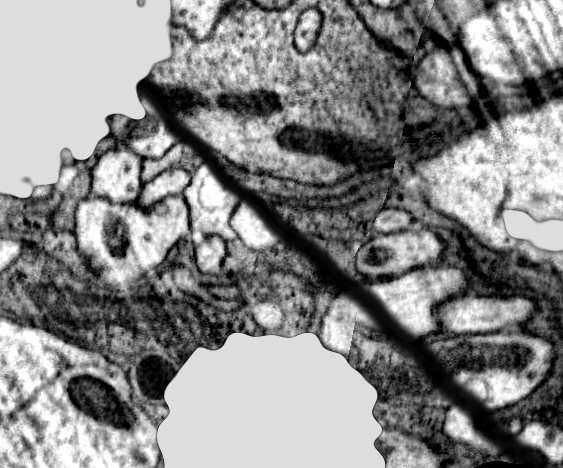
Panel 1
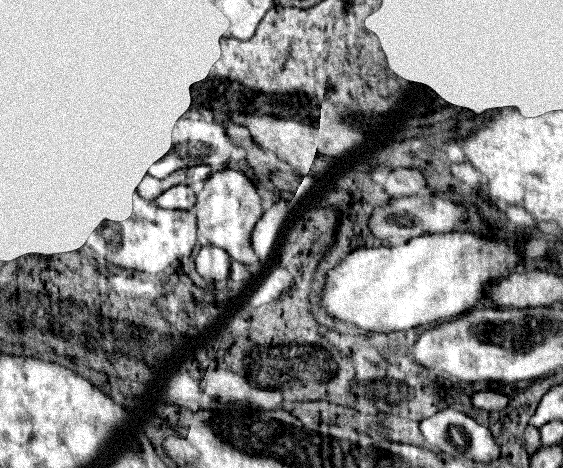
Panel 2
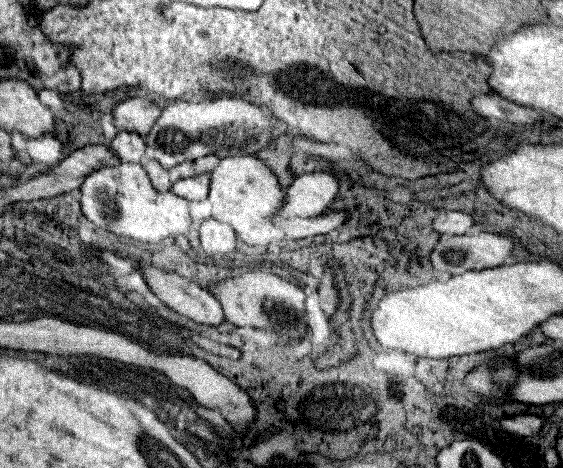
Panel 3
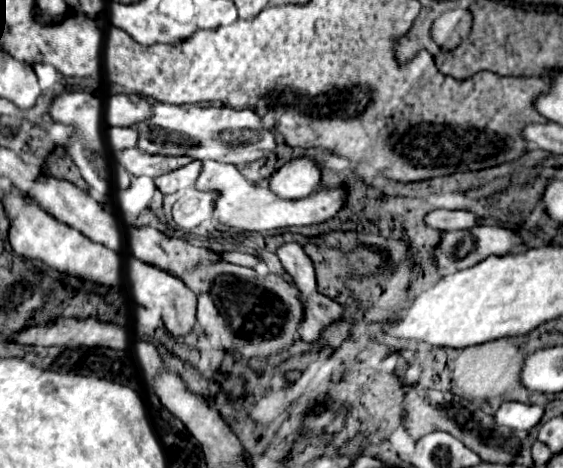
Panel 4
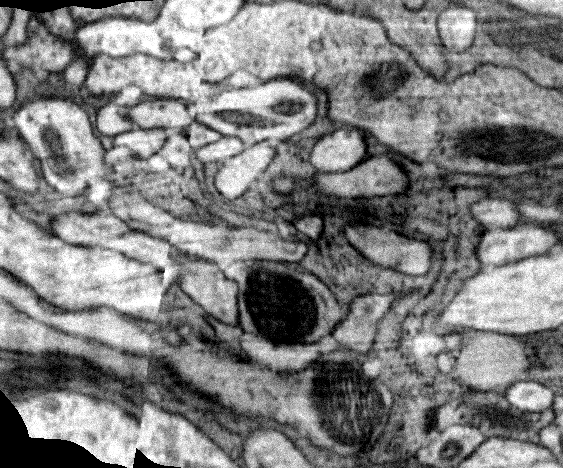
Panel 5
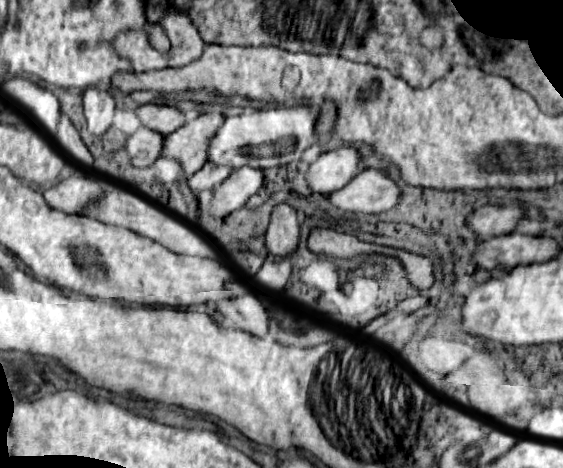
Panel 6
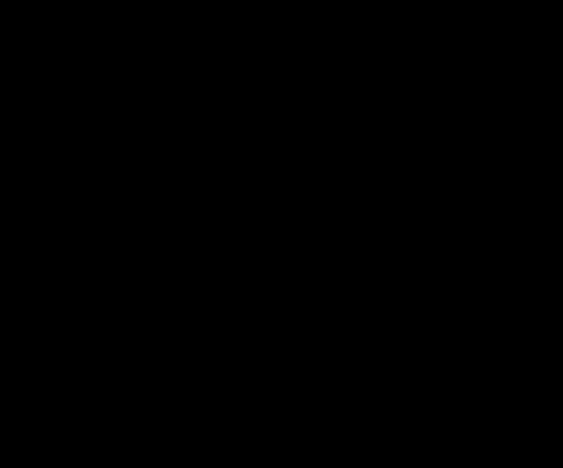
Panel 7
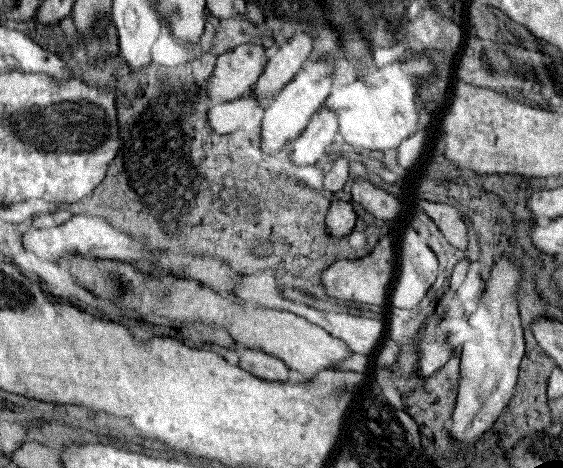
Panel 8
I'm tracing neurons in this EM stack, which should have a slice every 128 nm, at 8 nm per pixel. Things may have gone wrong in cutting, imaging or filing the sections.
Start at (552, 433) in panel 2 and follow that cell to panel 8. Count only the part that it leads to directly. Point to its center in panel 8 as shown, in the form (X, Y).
(558, 339)

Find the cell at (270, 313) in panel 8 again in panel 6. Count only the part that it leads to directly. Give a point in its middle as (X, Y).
(112, 264)

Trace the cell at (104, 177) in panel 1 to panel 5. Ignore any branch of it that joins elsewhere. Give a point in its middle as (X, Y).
(114, 120)

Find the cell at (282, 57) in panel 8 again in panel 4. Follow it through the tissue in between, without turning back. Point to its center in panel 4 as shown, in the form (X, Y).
(138, 163)

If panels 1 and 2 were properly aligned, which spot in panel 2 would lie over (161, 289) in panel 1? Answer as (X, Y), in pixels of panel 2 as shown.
(168, 315)

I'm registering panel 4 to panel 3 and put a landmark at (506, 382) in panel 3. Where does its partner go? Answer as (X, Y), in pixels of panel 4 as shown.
(487, 377)

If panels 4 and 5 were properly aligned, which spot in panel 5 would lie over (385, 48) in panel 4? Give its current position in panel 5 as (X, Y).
(405, 33)

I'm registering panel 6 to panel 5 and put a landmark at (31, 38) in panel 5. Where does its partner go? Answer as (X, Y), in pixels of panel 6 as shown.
(10, 47)

